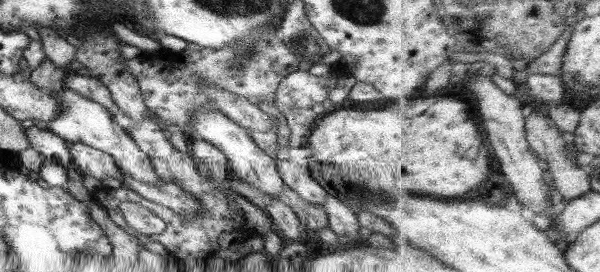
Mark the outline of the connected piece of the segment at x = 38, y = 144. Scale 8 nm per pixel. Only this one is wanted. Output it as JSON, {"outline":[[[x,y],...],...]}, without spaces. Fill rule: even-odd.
{"outline":[[[31,126],[23,129],[29,147],[38,151],[43,159],[48,159],[68,169],[73,165],[69,143],[48,129]]]}

